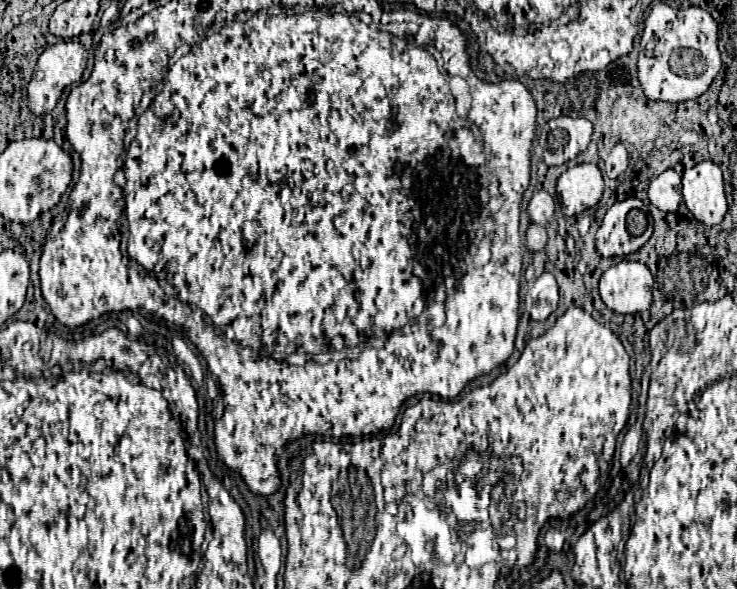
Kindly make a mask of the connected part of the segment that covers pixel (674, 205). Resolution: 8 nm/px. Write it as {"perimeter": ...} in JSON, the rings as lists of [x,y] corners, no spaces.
{"perimeter":[[[674,169],[664,171],[656,179],[652,179],[648,187],[648,199],[660,211],[676,211],[682,203],[682,183],[680,175]]]}

